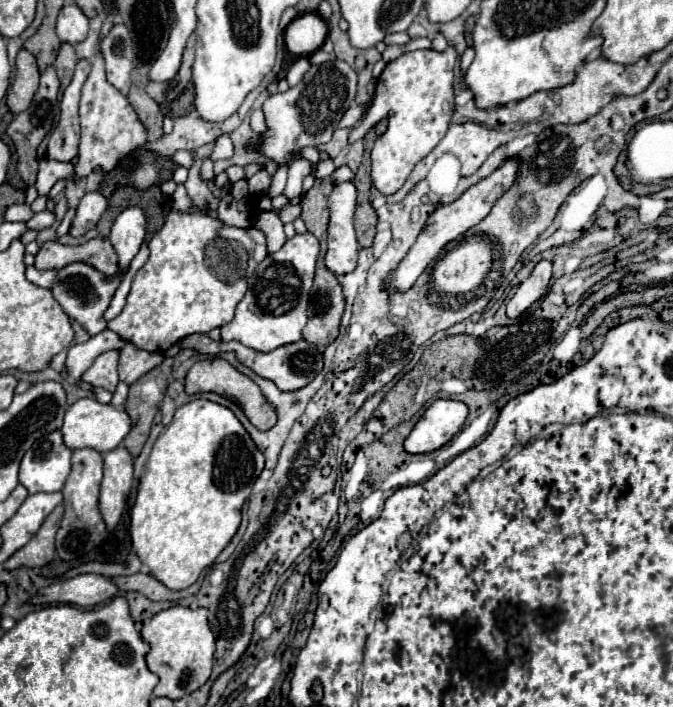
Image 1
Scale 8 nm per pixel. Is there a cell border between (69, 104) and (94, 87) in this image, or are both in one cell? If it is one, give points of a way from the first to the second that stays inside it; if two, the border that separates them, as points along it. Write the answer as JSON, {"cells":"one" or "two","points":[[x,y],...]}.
{"cells":"two","points":[[78,156],[81,137],[79,102],[84,83],[91,71],[92,61]]}

